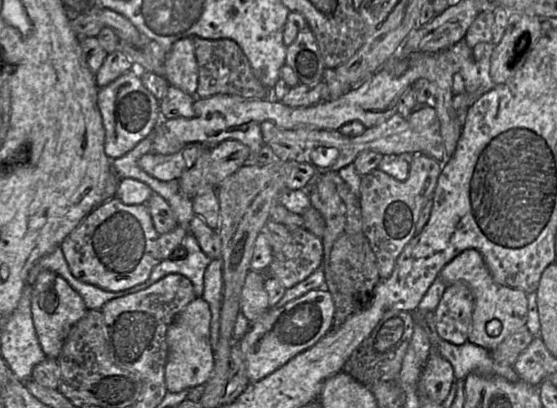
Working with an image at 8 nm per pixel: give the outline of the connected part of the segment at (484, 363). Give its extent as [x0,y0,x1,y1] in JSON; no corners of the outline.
[419,323,520,382]

